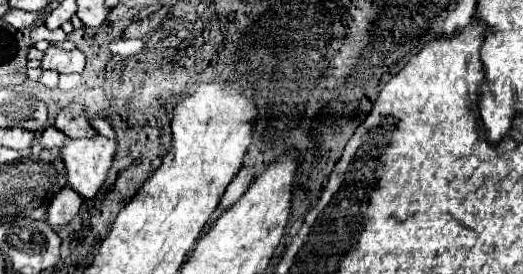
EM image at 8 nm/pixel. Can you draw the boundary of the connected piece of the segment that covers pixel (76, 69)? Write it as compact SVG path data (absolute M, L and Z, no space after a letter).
M51 45L43 59L41 59L41 67L43 69L53 69L59 75L63 73L81 73L85 67L85 55L79 49L73 51L63 51L61 47Z

